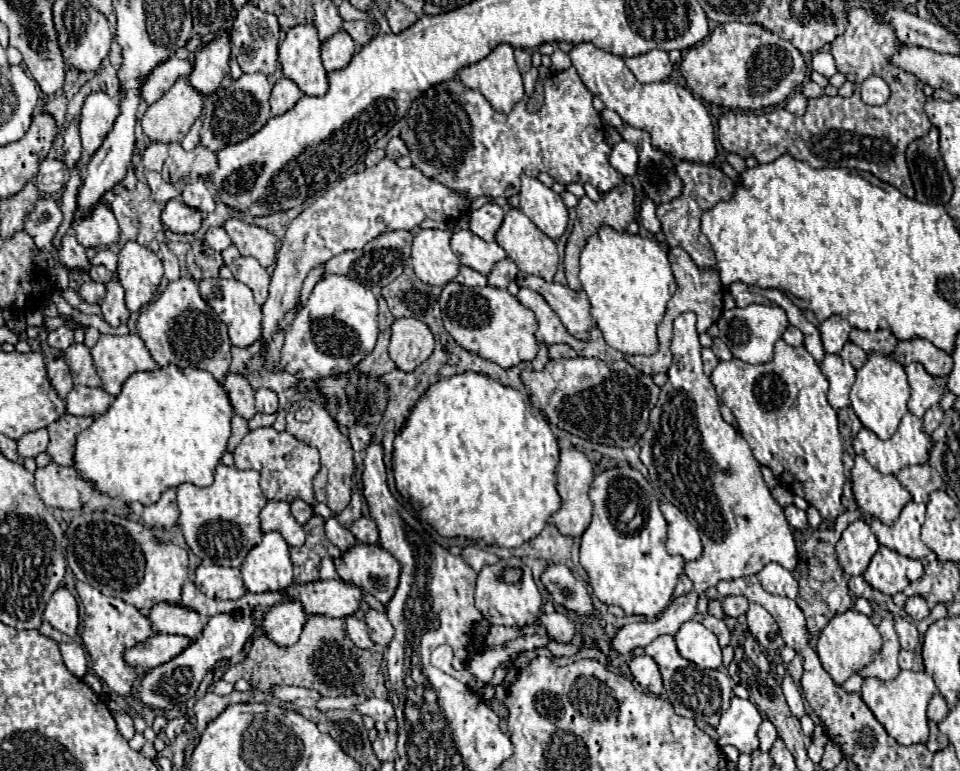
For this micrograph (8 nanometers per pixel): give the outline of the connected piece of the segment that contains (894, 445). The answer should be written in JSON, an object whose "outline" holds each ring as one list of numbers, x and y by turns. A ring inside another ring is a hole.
{"outline":[[906,413,898,431,888,439,882,441,876,435,872,435,872,431,868,429,860,429,860,433,854,437,852,443,856,455,862,455,874,469,878,469,880,473,888,473,888,475,896,475,900,469,908,467,908,465,918,465,918,463,926,463,928,461,928,453,930,453,930,437,924,435,924,431,920,431,920,419,912,413]]}

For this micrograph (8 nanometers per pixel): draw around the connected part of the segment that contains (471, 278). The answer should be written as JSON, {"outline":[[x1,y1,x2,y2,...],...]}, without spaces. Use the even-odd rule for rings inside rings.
{"outline":[[460,265,460,271,456,275,456,281,462,283,462,285,468,285,468,287,486,287,486,275,466,267,466,265]]}

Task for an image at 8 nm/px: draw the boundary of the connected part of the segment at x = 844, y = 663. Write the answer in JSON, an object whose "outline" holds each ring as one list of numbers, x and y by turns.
{"outline":[[848,609,845,613,832,617,830,623,822,629,816,651,822,667,832,675,832,679,836,683,844,683,850,675,858,673,862,667,872,663,880,653,880,647,882,647,882,637,876,625,866,615,854,609]]}

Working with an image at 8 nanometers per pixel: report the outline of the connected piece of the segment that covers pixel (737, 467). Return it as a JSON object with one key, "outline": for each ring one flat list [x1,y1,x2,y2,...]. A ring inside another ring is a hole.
{"outline":[[682,313,674,321,674,339,672,339,672,355,674,361,668,369,668,381,660,387,658,403,650,411,648,429,640,439,640,459,646,465,650,479,658,485,662,495,668,503,676,505,680,511,686,513,688,521,700,531,702,537,702,557,696,561,688,561,684,573,692,579,694,589,688,595,672,599,672,603,658,615,656,621,644,621,644,623,630,623,618,629,618,633,612,637,610,647,618,655,632,655,636,647,646,647,660,635,676,635,680,625,684,621,694,619,696,615,696,601,698,597,708,589,714,587,722,579,738,579,746,575,756,575,760,569,774,561,792,571,798,564,798,553,794,543,794,531,788,525,784,517,784,509,776,503,776,499,770,495,770,489,766,487,760,471,760,463,756,461,748,441,742,437,740,431,736,431,730,423,726,423,720,415,720,397,710,381,708,375,704,375,702,369,702,345,698,341,696,331,696,315,694,313]]}

